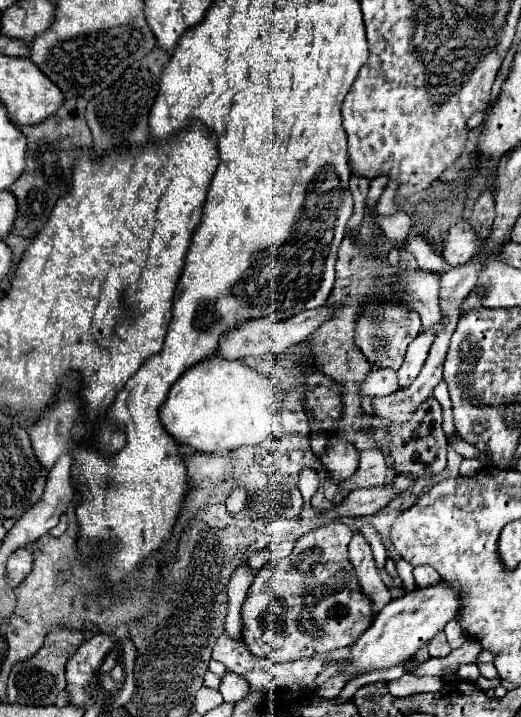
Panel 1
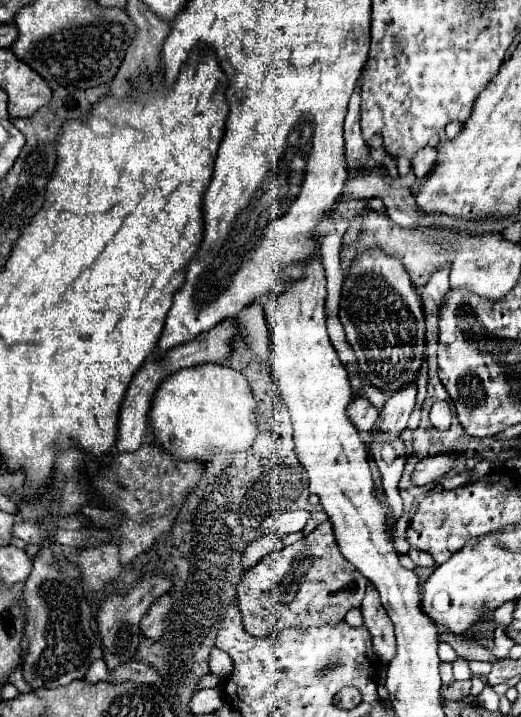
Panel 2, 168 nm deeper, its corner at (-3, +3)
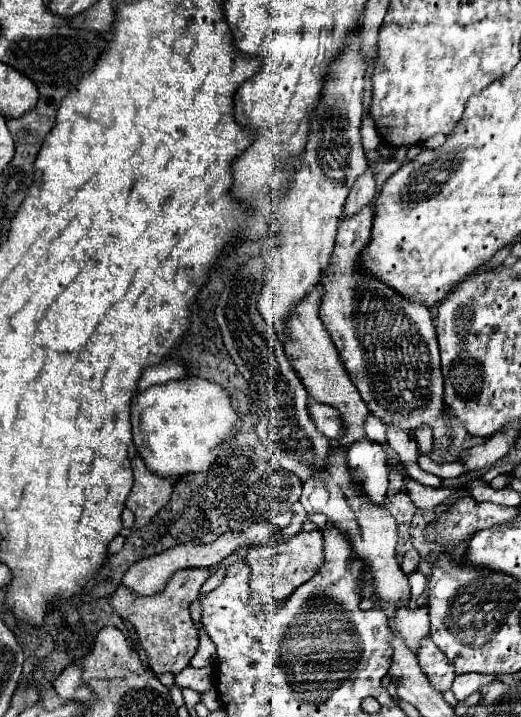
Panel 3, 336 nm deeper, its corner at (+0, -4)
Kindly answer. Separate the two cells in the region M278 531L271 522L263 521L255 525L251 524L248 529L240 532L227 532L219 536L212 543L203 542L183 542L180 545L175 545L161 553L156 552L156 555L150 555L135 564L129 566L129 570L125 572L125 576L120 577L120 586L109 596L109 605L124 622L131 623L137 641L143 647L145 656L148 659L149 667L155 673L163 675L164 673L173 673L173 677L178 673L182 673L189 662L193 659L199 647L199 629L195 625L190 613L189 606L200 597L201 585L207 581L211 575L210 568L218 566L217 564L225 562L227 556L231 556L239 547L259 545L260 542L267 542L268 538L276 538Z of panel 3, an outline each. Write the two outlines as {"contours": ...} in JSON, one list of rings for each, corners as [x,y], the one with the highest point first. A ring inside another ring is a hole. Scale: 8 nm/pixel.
{"contours":[[[[263,521],[255,525],[251,524],[248,529],[240,532],[227,532],[219,536],[212,543],[203,542],[183,542],[180,545],[175,545],[161,553],[156,552],[156,555],[150,555],[135,564],[129,566],[129,570],[125,572],[125,576],[120,577],[121,584],[131,588],[131,592],[135,595],[149,596],[159,593],[166,586],[169,578],[172,577],[175,571],[188,569],[190,567],[208,567],[218,566],[217,564],[225,562],[227,556],[231,556],[239,547],[259,545],[260,542],[267,542],[268,538],[276,538],[278,531],[271,522]]],[[[190,567],[175,571],[169,578],[166,586],[155,595],[135,595],[131,588],[120,584],[118,589],[109,596],[109,605],[124,622],[131,623],[137,641],[143,647],[148,659],[149,667],[155,673],[173,673],[173,677],[182,673],[189,662],[193,659],[199,647],[199,629],[195,625],[190,613],[189,606],[200,597],[201,585],[211,575],[208,567]]]]}

